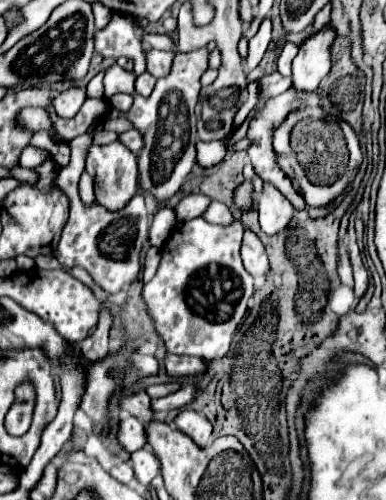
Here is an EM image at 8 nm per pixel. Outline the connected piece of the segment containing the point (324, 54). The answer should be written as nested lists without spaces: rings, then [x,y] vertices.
[[[333,29],[309,37],[299,55],[293,59],[293,89],[297,91],[317,91],[321,79],[329,73],[329,45],[333,43]]]

